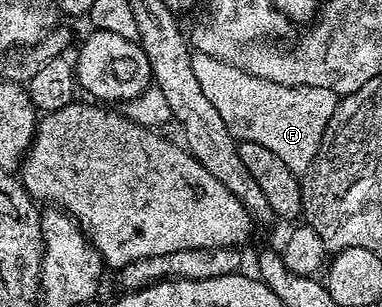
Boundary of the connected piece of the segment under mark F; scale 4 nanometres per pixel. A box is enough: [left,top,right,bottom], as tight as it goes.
[193,52,340,174]

